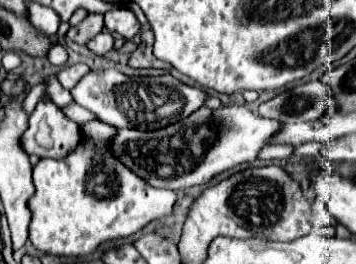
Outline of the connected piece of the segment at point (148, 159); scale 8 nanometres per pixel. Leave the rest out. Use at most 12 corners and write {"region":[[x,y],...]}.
{"region":[[204,106],[110,152],[150,186],[206,184],[254,162],[280,122]]}

